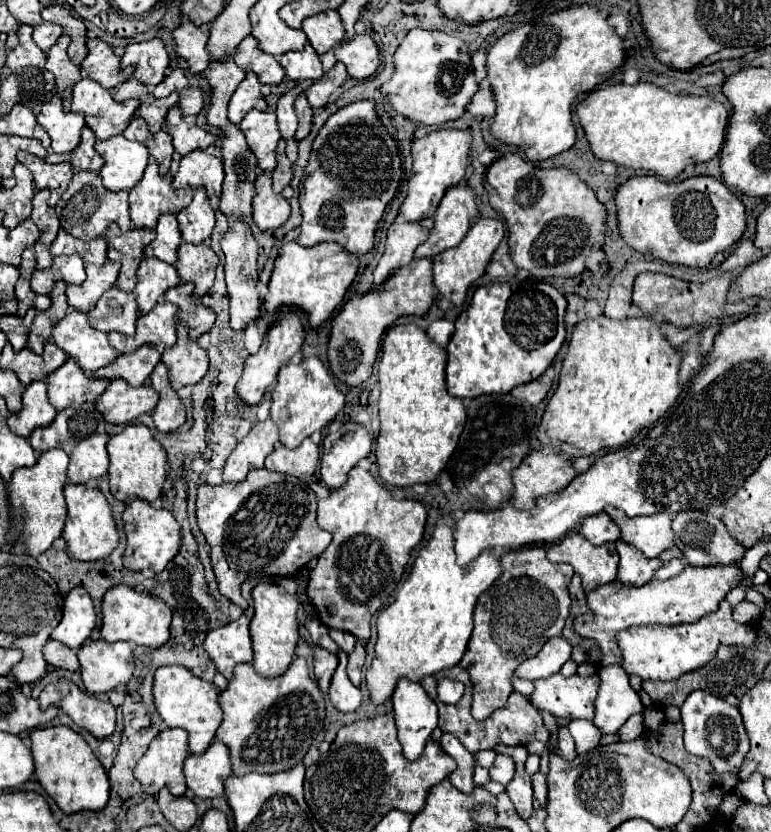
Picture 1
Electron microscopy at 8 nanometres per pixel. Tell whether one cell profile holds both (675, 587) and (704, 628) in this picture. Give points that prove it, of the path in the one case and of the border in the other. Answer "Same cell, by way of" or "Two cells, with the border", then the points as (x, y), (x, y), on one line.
Two cells, with the border (617, 643), (616, 634), (619, 631), (641, 625), (661, 624), (667, 626), (699, 621), (705, 615), (718, 610), (719, 605), (726, 600)

